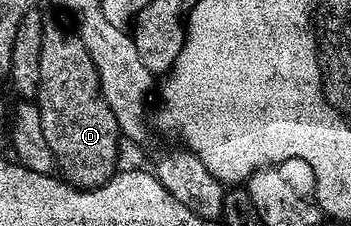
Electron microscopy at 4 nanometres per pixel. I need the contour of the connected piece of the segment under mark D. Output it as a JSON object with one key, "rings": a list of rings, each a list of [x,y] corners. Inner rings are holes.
{"rings":[[[46,21],[42,28],[42,52],[38,60],[39,82],[35,103],[39,112],[39,123],[47,147],[51,148],[56,162],[56,173],[62,181],[78,190],[95,190],[118,173],[117,138],[118,126],[115,113],[107,106],[101,95],[100,78],[96,74],[95,64],[87,54],[83,41],[72,29],[60,26],[57,22]]]}

